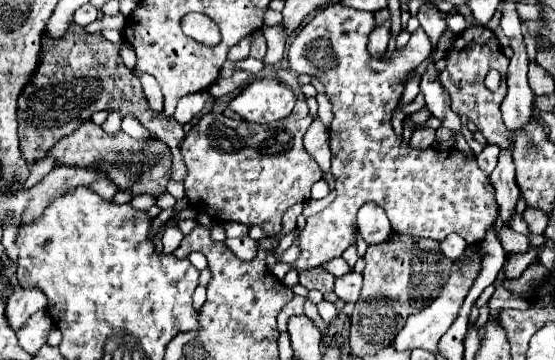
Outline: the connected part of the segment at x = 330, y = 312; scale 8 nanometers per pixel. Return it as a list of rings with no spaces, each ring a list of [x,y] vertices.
[[[323,300],[321,304],[317,304],[317,308],[319,308],[319,316],[321,316],[321,318],[323,318],[327,324],[331,324],[331,322],[335,320],[335,316],[337,316],[335,304],[331,304],[331,302]]]

